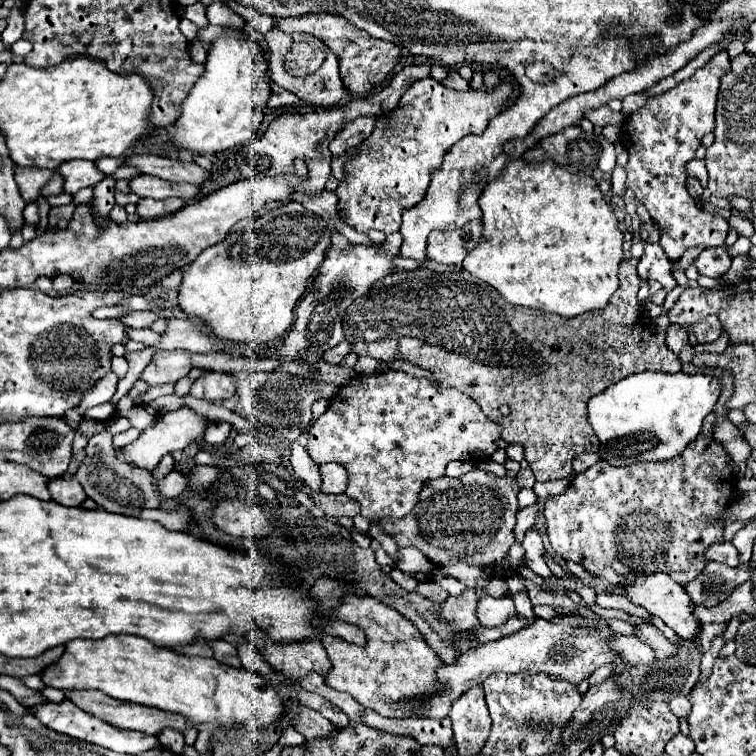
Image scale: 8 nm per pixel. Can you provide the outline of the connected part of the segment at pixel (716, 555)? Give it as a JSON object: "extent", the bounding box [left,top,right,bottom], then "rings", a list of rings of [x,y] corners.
{"extent":[705,541,739,567],"rings":[[[729,541],[709,545],[709,549],[705,551],[705,559],[707,561],[719,561],[719,563],[725,563],[725,565],[731,565],[731,567],[739,565],[737,557],[739,557],[739,553]]]}

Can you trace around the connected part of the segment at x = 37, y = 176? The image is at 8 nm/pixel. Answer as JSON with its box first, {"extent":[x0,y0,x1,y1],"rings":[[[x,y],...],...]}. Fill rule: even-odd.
{"extent":[15,167,55,203],"rings":[[[15,167],[15,179],[19,183],[21,197],[25,199],[25,203],[37,201],[41,197],[41,191],[45,189],[45,185],[49,185],[49,181],[53,179],[53,175],[55,173],[47,173],[43,169],[35,169],[35,167],[27,167],[27,169]]]}

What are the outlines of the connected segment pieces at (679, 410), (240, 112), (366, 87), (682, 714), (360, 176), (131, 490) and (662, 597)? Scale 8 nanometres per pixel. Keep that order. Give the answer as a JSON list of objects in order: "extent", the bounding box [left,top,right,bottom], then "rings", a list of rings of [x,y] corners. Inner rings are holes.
[{"extent":[587,371,719,467],"rings":[[[643,371],[625,377],[587,401],[587,421],[601,441],[599,457],[615,467],[677,457],[699,435],[701,423],[713,411],[719,393],[719,381],[711,375]]]},{"extent":[173,37,271,153],"rings":[[[249,37],[215,39],[207,51],[205,73],[183,101],[183,113],[177,119],[179,131],[173,143],[193,153],[217,153],[245,143],[257,135],[269,97],[271,79],[267,53]]]},{"extent":[277,13,399,95],"rings":[[[317,13],[317,15],[303,15],[303,17],[289,17],[289,19],[277,19],[277,27],[283,29],[285,33],[311,33],[319,39],[323,39],[339,57],[341,65],[341,79],[345,87],[353,93],[365,95],[369,91],[381,89],[387,85],[387,77],[393,73],[395,63],[399,61],[399,47],[383,41],[383,39],[373,39],[369,33],[357,29],[349,21],[345,21],[339,15],[329,15],[329,13]]]},{"extent":[669,697,689,735],"rings":[[[681,697],[681,699],[671,699],[669,701],[671,711],[677,715],[677,719],[681,721],[681,733],[687,735],[689,727],[687,727],[687,715],[689,715],[689,697]]]},{"extent":[335,77,513,235],"rings":[[[433,77],[415,81],[407,89],[407,93],[399,99],[393,111],[375,119],[373,133],[359,145],[357,153],[349,161],[345,161],[343,179],[339,187],[335,189],[339,197],[337,211],[341,221],[359,233],[381,229],[385,235],[389,235],[399,231],[401,211],[417,205],[425,197],[425,191],[431,183],[431,173],[441,167],[445,153],[465,135],[481,135],[487,123],[505,109],[511,93],[513,93],[513,85],[507,81],[499,81],[493,89],[487,89],[485,85],[481,85],[479,89],[467,89],[467,91],[449,89]]]},{"extent":[75,431,159,515],"rings":[[[109,431],[95,433],[85,447],[85,461],[75,473],[77,481],[83,485],[87,497],[91,497],[97,507],[121,515],[139,515],[141,509],[159,507],[159,497],[151,481],[151,473],[147,469],[137,469],[117,457],[117,449],[113,445],[113,435]]]},{"extent":[621,573,699,639],"rings":[[[651,573],[651,575],[641,575],[641,577],[633,577],[631,583],[627,585],[621,585],[623,591],[627,593],[629,601],[635,603],[635,605],[641,605],[645,607],[651,615],[659,617],[667,627],[671,627],[681,639],[693,639],[697,629],[699,629],[699,623],[697,619],[691,615],[691,599],[689,595],[685,593],[683,585],[675,583],[673,579],[669,579],[665,573]]]}]

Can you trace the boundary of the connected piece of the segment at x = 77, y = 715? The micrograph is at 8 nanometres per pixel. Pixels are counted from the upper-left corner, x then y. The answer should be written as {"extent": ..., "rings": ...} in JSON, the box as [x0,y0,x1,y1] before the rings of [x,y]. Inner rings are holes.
{"extent":[29,699,159,753],"rings":[[[65,699],[61,703],[41,703],[41,705],[35,705],[29,709],[29,713],[33,713],[33,717],[37,717],[45,727],[57,731],[57,733],[63,733],[63,735],[69,735],[69,737],[75,737],[75,739],[81,739],[81,741],[89,741],[89,743],[95,743],[95,745],[101,745],[105,749],[113,749],[117,753],[143,753],[143,751],[149,751],[153,747],[159,747],[159,739],[153,737],[153,735],[145,735],[145,733],[133,733],[133,731],[125,731],[125,729],[117,729],[115,725],[109,725],[105,721],[101,721],[99,717],[93,717],[91,713],[85,713],[83,709],[79,709],[73,701]]]}

